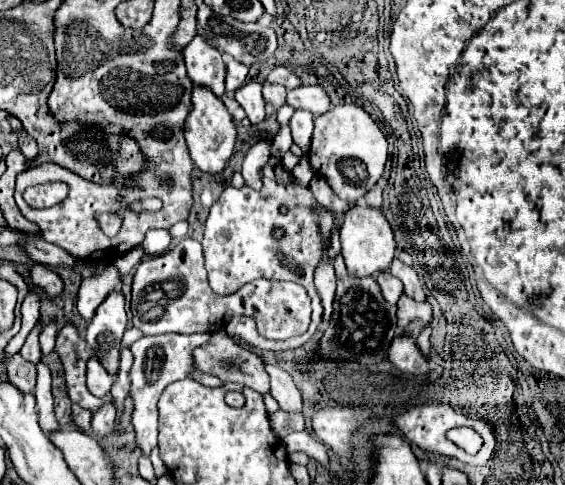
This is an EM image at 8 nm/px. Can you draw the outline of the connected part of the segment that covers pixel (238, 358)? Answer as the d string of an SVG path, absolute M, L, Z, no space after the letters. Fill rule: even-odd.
M225 330L213 332L211 338L209 338L209 342L205 346L195 348L193 356L195 356L195 366L199 370L209 372L209 374L215 374L223 382L239 382L243 386L249 386L249 388L261 392L261 394L269 392L269 376L263 370L263 360L259 356L255 356L253 352L237 346L237 342L231 336L227 336ZM225 364L229 364L229 368L225 368Z

